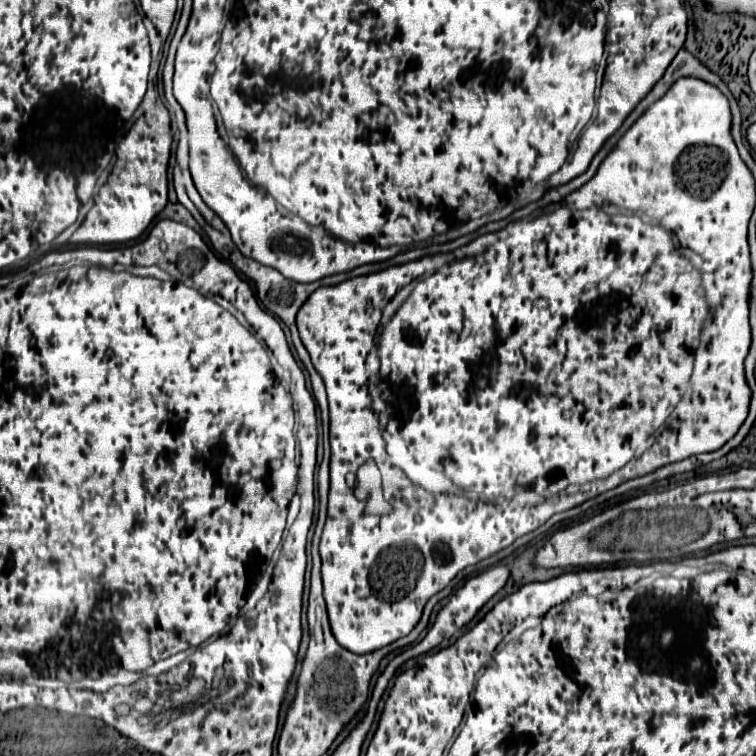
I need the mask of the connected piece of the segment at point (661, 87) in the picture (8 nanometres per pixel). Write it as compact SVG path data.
M681 49L681 51L675 55L675 59L671 61L671 65L667 67L665 75L657 81L657 85L655 85L655 87L647 93L647 97L641 99L639 105L631 111L631 117L629 117L629 121L625 121L625 125L629 125L633 119L637 119L641 113L645 113L645 109L647 109L649 105L653 105L657 99L661 99L661 97L665 95L665 91L667 91L679 77L707 79L709 83L715 83L727 97L731 97L731 101L735 99L735 97L731 95L731 91L727 89L727 85L723 83L723 79L719 79L711 69L707 69L707 67L705 67L695 55L691 55L687 49Z

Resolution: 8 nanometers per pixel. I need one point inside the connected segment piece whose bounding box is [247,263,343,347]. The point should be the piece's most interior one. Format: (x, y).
(282, 297)

